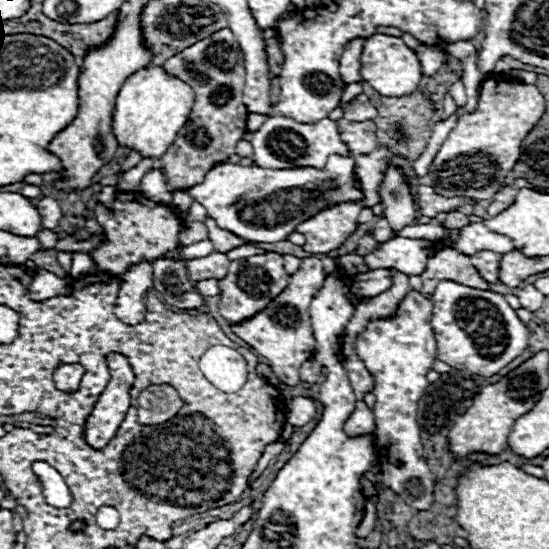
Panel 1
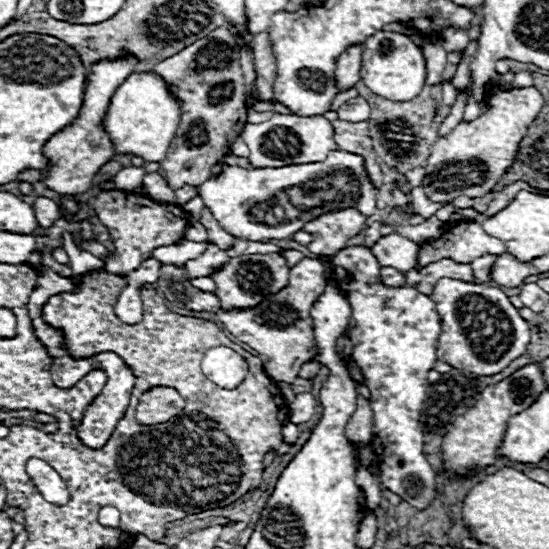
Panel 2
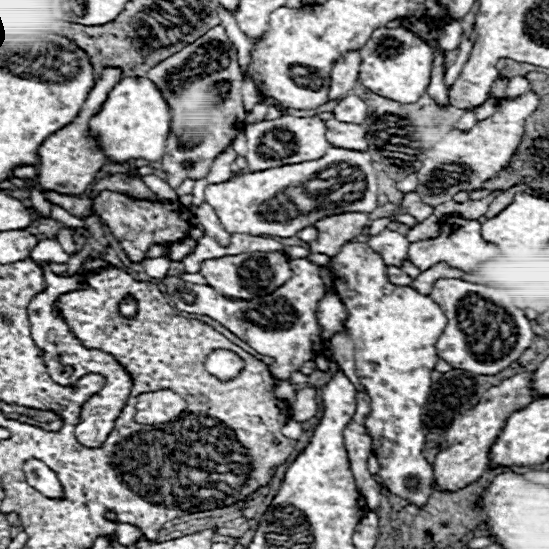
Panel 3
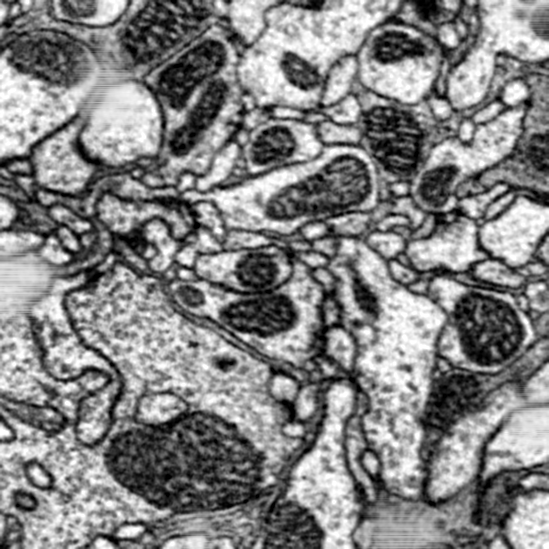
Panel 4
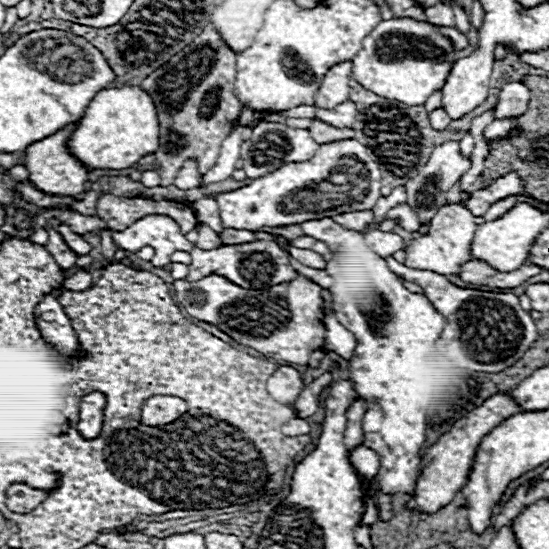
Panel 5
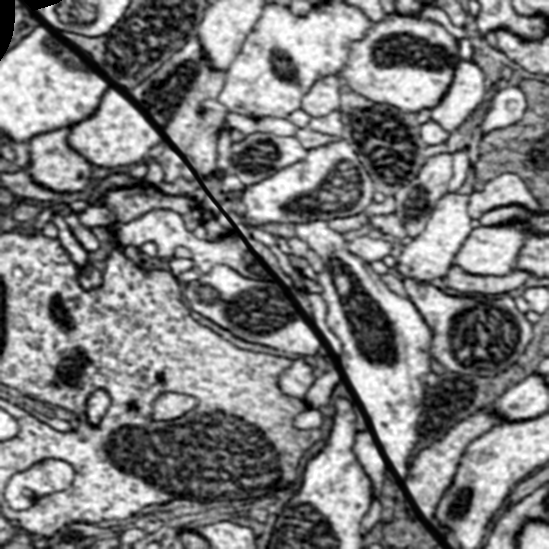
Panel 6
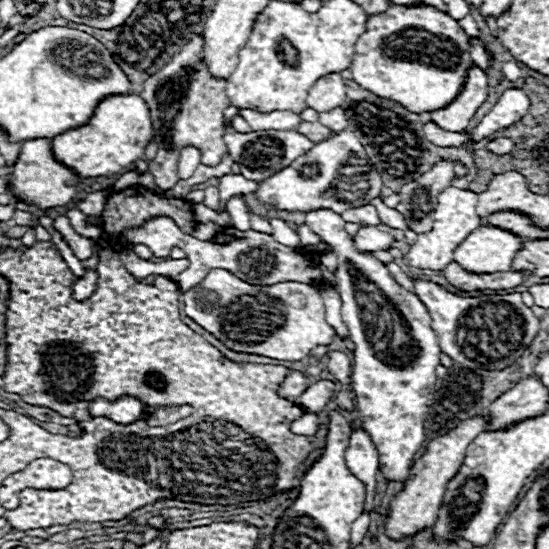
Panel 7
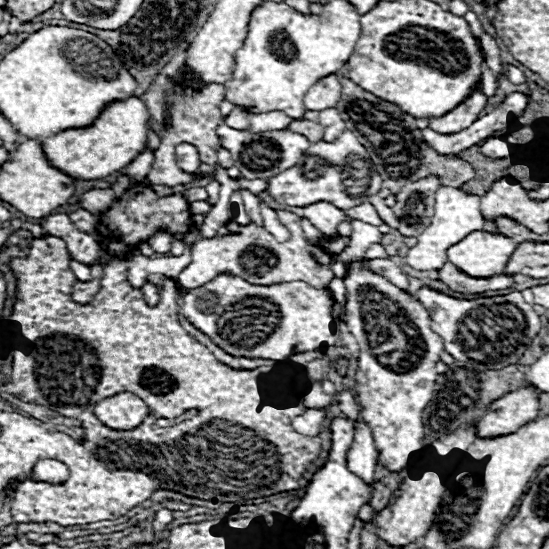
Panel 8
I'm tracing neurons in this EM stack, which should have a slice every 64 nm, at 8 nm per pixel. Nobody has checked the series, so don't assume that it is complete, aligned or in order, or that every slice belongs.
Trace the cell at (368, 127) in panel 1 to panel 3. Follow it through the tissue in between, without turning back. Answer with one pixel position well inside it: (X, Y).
(351, 137)

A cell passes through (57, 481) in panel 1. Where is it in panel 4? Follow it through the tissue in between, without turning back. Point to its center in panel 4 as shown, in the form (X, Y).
(41, 478)

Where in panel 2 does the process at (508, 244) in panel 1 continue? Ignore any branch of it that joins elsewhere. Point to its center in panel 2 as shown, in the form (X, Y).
(464, 241)

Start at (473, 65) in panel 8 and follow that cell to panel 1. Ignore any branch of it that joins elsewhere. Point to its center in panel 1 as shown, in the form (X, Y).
(392, 69)

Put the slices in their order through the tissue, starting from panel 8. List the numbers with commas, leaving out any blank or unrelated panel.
8, 7, 6, 5, 4, 3, 2, 1

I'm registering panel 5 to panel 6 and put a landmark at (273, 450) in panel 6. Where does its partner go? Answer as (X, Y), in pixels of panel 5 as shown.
(266, 456)

